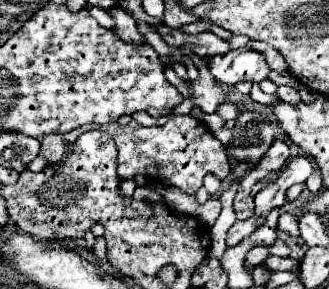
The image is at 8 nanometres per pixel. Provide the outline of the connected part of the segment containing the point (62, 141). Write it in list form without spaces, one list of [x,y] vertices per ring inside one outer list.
[[[84,126],[72,130],[72,132],[68,132],[68,134],[64,134],[64,136],[62,136],[62,134],[48,134],[48,136],[44,136],[44,138],[42,138],[42,144],[40,144],[40,154],[42,154],[50,164],[56,162],[56,160],[60,160],[60,158],[66,154],[66,150],[74,144],[74,140],[76,140],[82,132],[86,132]]]

